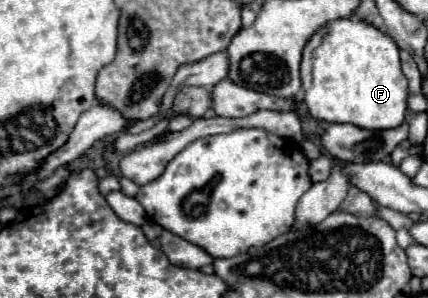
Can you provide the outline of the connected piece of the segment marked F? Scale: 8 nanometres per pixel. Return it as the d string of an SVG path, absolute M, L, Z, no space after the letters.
M342 18L328 22L322 30L318 30L304 48L302 54L302 88L304 88L304 104L312 118L324 122L338 124L354 124L364 130L390 130L404 124L408 116L408 80L402 74L400 66L400 48L396 42L382 34L378 28L358 20L358 18Z

